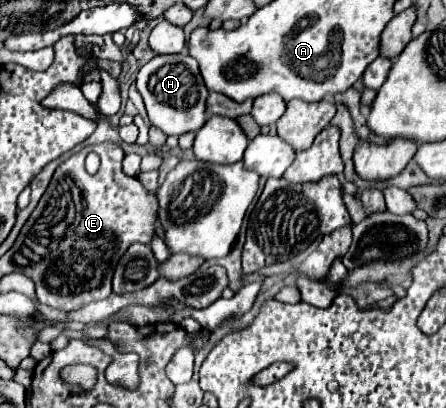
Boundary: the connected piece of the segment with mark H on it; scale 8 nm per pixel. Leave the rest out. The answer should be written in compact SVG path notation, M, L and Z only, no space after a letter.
M187 52L153 56L137 74L137 90L143 96L149 122L167 136L181 136L185 132L199 130L205 124L207 88L203 84L197 60Z

